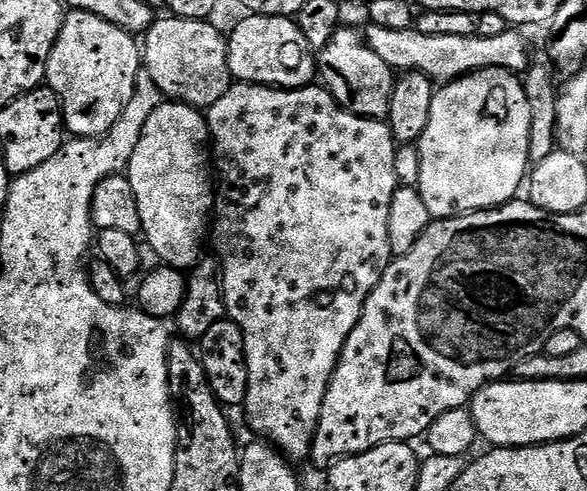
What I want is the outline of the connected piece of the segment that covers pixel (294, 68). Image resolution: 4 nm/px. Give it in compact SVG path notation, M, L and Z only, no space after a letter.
M245 16L245 21L228 37L228 66L233 78L245 85L271 85L278 89L303 89L313 84L318 73L318 57L308 36L290 17Z

